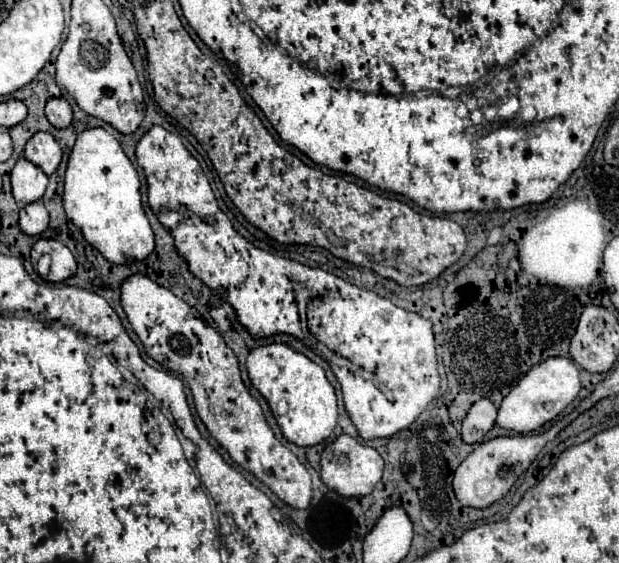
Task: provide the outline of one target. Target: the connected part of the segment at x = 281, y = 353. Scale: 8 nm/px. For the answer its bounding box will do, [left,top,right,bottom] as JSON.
[247,342,337,446]

